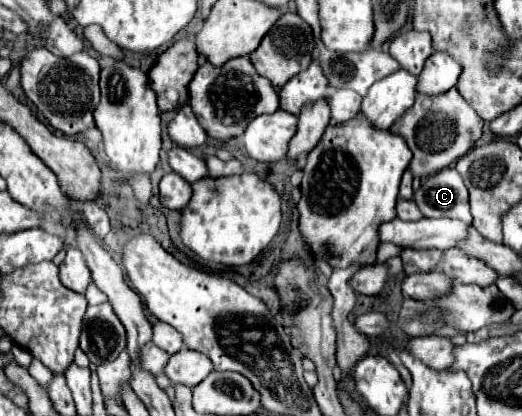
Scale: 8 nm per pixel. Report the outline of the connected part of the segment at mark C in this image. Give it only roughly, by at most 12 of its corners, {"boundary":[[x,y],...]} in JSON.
{"boundary":[[445,167],[421,181],[423,217],[471,223],[461,175]]}

